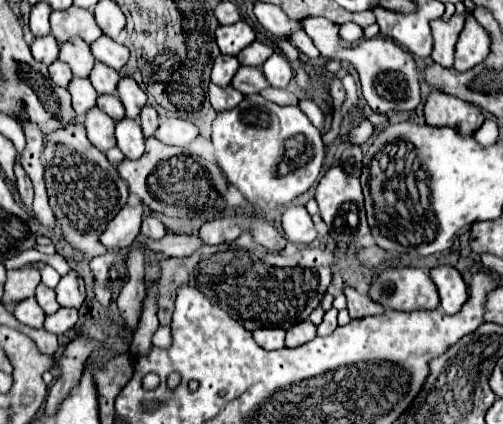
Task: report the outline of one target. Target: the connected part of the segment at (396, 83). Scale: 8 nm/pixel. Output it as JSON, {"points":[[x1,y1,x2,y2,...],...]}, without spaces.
{"points":[[380,35,374,39,360,39,356,47,346,49,346,61,350,61,358,71,364,99,374,111,412,111,418,107,420,73,416,69,412,53,404,51,396,41]]}

